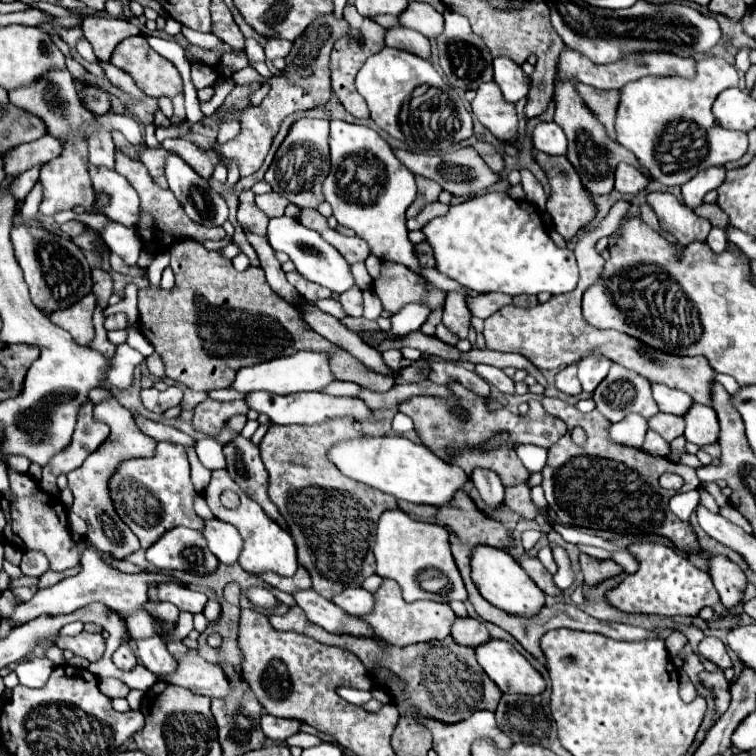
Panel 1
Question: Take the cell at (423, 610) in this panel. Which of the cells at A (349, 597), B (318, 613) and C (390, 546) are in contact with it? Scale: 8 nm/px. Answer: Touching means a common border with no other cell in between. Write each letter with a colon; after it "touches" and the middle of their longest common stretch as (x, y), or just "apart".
A: touches (371, 608)
B: touches (368, 626)
C: touches (415, 600)

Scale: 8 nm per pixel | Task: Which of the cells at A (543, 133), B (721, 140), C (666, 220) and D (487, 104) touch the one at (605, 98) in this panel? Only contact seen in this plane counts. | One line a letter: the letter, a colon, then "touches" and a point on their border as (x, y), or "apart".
A: apart
B: touches (615, 114)
C: apart
D: apart

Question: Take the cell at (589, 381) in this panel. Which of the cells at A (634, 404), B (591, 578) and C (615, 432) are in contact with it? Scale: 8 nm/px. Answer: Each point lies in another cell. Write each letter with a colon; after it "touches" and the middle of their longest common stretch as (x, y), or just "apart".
A: touches (603, 378)
B: apart
C: apart

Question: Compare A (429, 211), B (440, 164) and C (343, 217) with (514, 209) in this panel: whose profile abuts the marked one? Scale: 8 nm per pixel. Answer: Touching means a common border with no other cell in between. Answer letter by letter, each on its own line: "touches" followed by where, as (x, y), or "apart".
A: touches (436, 217)
B: touches (477, 193)
C: touches (449, 277)

